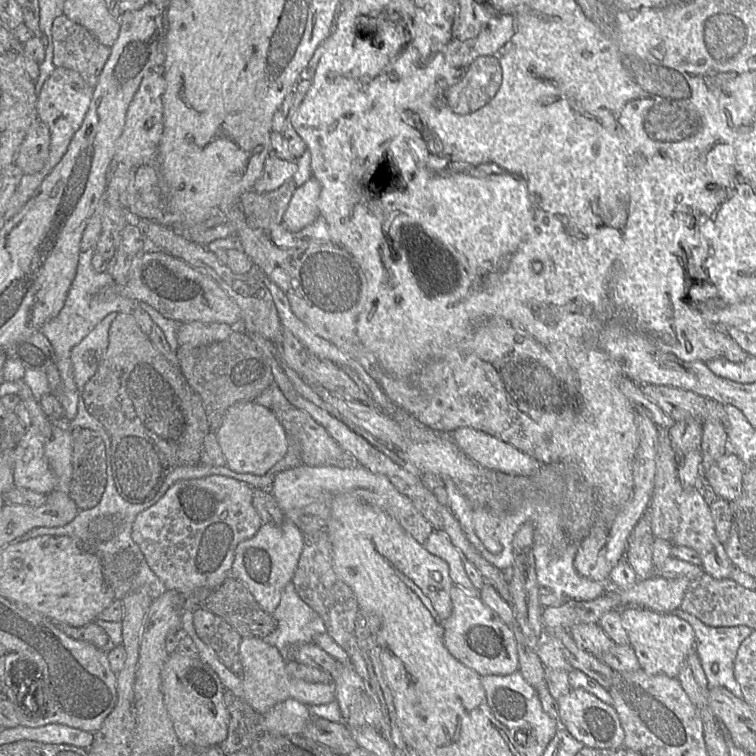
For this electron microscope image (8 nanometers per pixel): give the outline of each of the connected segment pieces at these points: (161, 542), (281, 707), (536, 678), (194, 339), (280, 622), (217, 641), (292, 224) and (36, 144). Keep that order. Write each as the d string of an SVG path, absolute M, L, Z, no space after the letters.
M224 475L182 480L171 486L155 504L137 515L131 537L167 590L188 594L201 589L215 589L224 582L230 575L237 546L252 538L263 523L252 503L253 490L248 483Z
M289 698L276 704L264 715L266 727L281 736L301 735L311 719L309 707L296 699Z
M515 622L510 627L513 632L517 644L519 669L525 681L533 688L546 684L545 667L543 666L536 650L528 647L524 635Z
M199 321L180 323L177 341L180 346L205 346L224 341L235 330L225 323L204 323Z
M292 581L284 587L272 616L277 627L263 640L276 647L286 662L295 661L298 647L314 643L318 635L327 632L322 617L300 598Z
M202 606L193 610L193 624L198 637L213 648L230 671L242 679L239 652L242 636L224 619Z
M314 177L295 190L282 220L287 230L300 231L320 217L318 208L320 192L321 185Z
M38 118L30 125L15 157L16 165L23 174L40 172L50 152L50 131Z

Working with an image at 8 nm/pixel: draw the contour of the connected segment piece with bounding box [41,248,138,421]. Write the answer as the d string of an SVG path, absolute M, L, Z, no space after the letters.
M91 248L80 252L76 275L68 291L63 308L55 318L46 322L41 328L42 333L47 337L54 349L56 369L61 377L61 384L53 394L61 403L65 417L70 421L77 415L79 398L70 359L71 349L79 344L108 314L132 314L135 304L138 303L119 294L116 287L117 284L107 271L103 273L95 271L91 263L95 250L95 248Z

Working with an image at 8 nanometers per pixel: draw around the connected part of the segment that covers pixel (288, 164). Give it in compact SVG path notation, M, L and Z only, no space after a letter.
M268 156L265 160L263 173L252 190L256 193L274 191L293 178L296 168L296 161L294 160L286 161Z

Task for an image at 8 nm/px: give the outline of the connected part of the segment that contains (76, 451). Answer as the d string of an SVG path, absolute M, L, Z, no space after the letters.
M73 427L72 478L69 495L79 510L95 507L107 483L107 456L102 437L95 431Z

